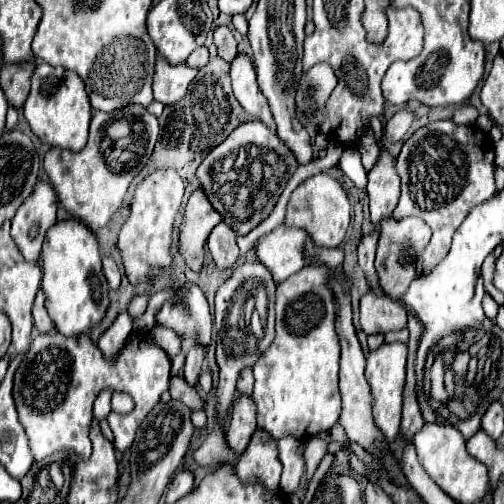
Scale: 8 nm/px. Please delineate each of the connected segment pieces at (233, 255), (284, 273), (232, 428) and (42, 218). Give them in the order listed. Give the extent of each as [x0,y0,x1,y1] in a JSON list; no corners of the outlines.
[[207,224,239,270],[257,226,309,284],[227,394,257,454],[11,180,57,262]]

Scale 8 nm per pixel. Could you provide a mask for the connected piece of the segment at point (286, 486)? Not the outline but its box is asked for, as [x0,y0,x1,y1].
[279,438,305,496]

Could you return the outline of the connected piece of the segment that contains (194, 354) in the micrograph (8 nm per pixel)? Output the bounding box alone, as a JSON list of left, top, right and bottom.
[183,342,205,386]

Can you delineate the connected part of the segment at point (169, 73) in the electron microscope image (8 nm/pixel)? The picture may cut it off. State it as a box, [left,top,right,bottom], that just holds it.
[153,58,199,106]

